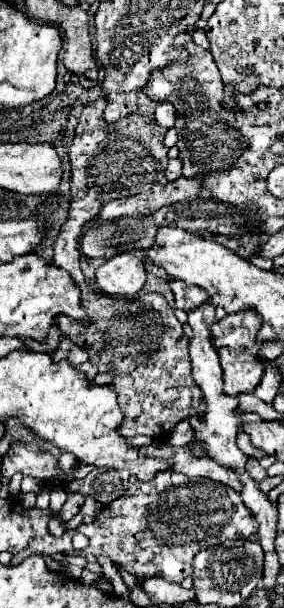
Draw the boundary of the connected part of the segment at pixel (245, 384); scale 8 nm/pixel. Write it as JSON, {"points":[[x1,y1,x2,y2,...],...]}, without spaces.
{"points":[[237,311,231,313,219,321,215,321,209,331,211,331,211,341,219,353,221,359,221,367,223,367,223,391,227,395,239,395,239,393,251,393,257,383,261,381,263,375,263,365,257,361,257,341,255,341,255,333,261,327,261,319,249,311]]}

